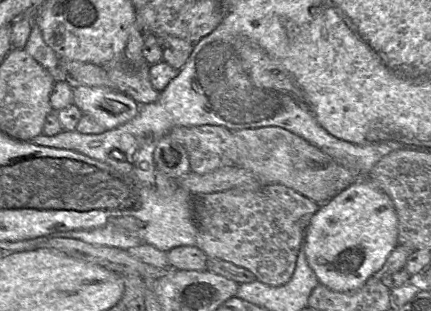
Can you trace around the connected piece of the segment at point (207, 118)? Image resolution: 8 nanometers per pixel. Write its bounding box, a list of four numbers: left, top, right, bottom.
[30,23,409,187]

